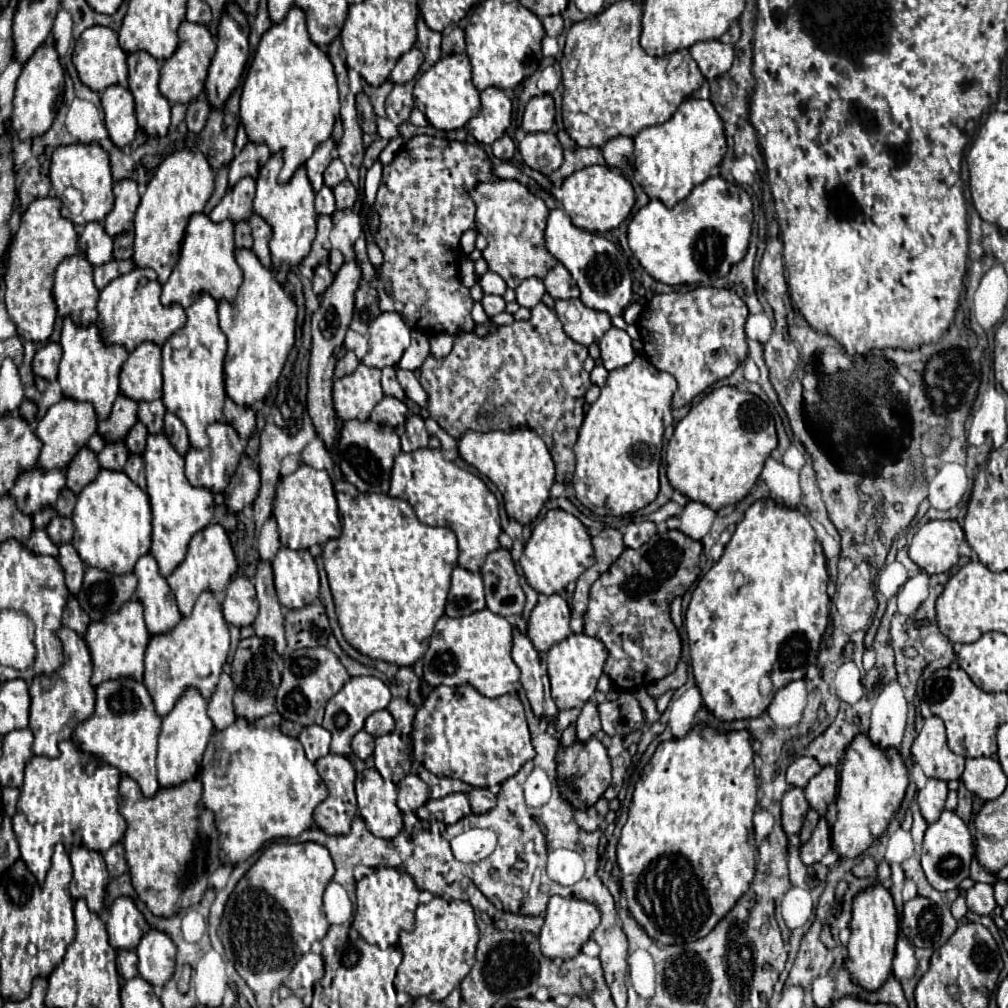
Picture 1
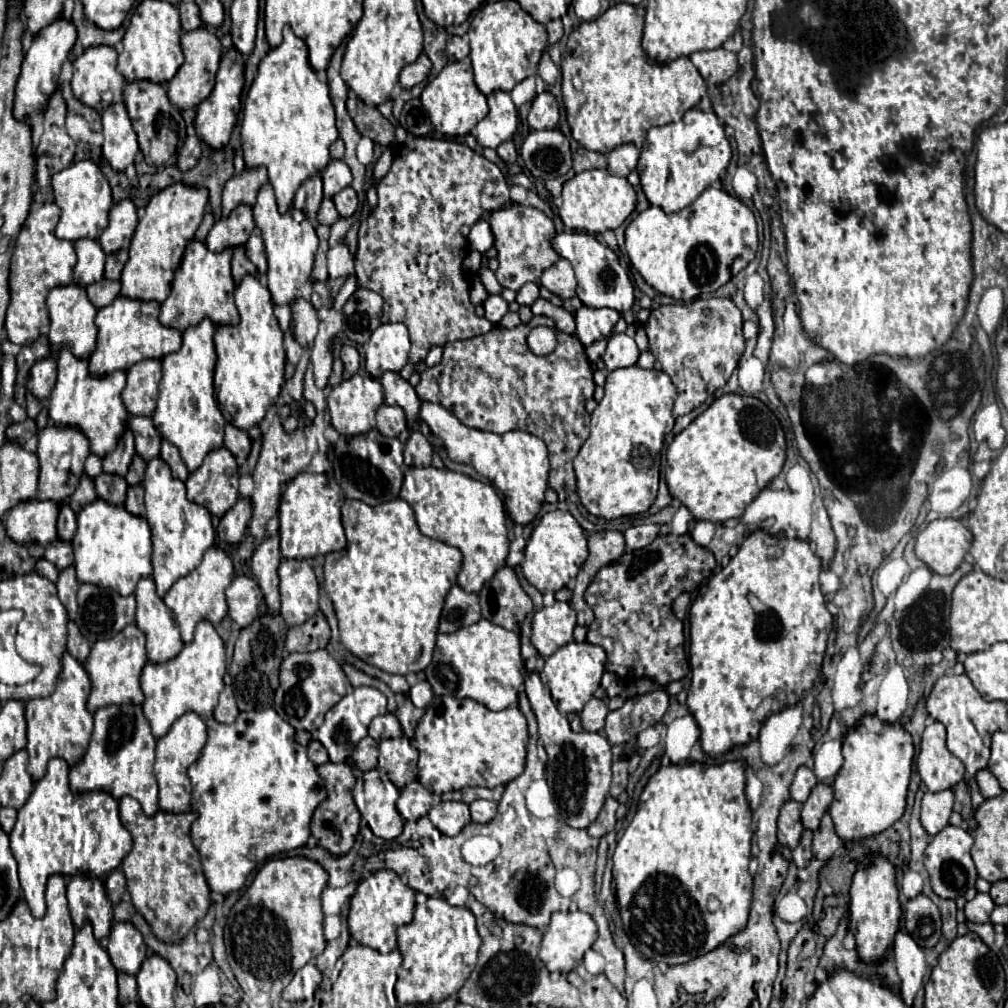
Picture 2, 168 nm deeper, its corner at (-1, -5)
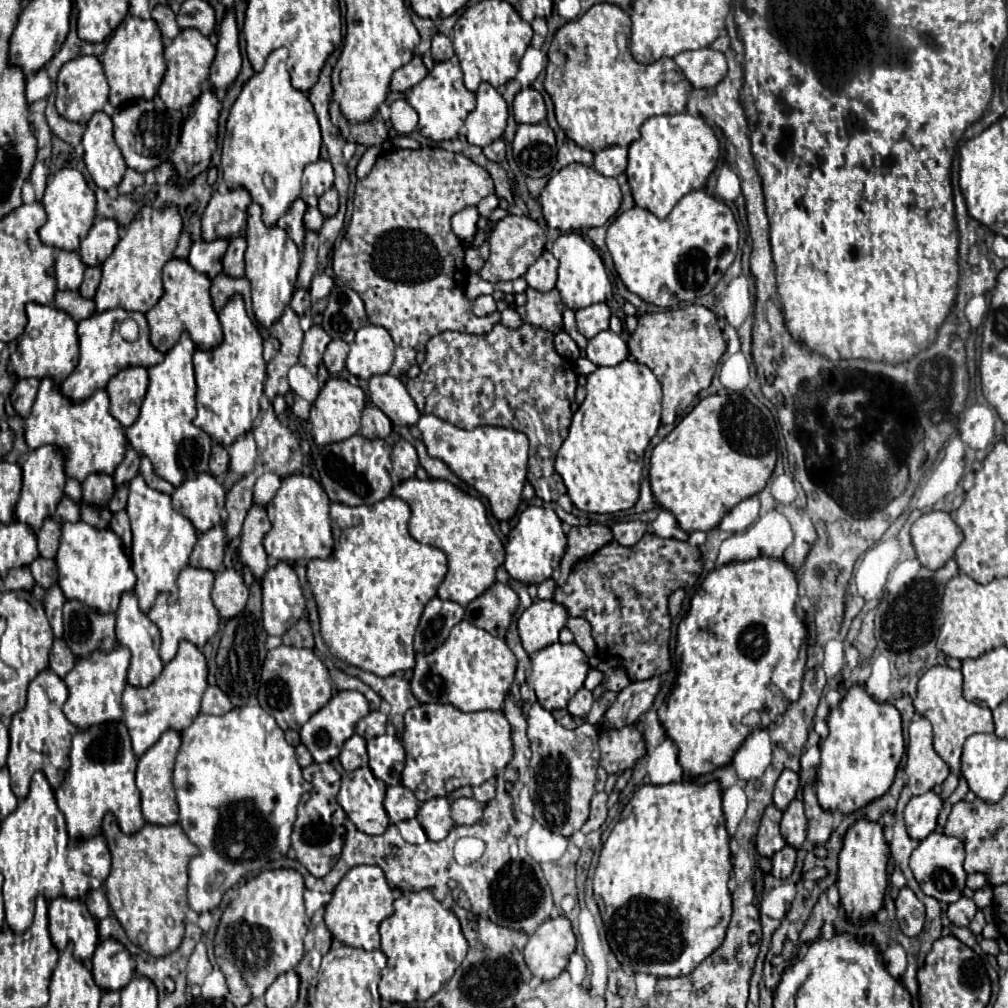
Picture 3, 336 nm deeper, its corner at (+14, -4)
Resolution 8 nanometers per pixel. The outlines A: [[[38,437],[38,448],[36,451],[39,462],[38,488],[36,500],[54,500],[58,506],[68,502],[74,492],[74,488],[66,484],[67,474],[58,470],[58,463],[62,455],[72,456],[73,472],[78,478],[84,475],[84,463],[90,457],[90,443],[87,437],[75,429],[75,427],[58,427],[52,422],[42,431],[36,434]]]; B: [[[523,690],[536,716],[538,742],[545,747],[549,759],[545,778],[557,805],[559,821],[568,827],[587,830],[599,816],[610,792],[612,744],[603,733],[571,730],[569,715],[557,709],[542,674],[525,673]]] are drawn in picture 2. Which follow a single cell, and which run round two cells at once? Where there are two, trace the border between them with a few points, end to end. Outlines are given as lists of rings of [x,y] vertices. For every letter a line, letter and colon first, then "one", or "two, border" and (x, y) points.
A: one
B: one

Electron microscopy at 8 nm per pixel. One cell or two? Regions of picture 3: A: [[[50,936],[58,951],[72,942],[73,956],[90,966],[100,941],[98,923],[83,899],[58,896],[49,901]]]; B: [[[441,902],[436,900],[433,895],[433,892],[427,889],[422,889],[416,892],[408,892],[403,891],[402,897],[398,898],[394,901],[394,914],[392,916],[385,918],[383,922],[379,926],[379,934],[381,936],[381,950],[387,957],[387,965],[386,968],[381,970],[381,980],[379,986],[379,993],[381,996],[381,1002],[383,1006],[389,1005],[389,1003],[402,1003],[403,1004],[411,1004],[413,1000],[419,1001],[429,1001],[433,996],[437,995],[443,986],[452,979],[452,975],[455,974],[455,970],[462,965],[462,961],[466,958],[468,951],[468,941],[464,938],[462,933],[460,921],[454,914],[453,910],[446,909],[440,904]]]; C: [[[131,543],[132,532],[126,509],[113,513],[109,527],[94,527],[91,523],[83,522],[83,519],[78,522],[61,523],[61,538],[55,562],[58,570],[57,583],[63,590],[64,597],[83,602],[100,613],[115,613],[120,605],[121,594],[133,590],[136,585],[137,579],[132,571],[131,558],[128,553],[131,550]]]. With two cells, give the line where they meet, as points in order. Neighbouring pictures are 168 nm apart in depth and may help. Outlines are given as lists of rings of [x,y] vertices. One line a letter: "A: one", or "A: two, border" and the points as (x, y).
A: one
B: one
C: two, border (108, 527), (122, 539), (123, 547), (127, 552)

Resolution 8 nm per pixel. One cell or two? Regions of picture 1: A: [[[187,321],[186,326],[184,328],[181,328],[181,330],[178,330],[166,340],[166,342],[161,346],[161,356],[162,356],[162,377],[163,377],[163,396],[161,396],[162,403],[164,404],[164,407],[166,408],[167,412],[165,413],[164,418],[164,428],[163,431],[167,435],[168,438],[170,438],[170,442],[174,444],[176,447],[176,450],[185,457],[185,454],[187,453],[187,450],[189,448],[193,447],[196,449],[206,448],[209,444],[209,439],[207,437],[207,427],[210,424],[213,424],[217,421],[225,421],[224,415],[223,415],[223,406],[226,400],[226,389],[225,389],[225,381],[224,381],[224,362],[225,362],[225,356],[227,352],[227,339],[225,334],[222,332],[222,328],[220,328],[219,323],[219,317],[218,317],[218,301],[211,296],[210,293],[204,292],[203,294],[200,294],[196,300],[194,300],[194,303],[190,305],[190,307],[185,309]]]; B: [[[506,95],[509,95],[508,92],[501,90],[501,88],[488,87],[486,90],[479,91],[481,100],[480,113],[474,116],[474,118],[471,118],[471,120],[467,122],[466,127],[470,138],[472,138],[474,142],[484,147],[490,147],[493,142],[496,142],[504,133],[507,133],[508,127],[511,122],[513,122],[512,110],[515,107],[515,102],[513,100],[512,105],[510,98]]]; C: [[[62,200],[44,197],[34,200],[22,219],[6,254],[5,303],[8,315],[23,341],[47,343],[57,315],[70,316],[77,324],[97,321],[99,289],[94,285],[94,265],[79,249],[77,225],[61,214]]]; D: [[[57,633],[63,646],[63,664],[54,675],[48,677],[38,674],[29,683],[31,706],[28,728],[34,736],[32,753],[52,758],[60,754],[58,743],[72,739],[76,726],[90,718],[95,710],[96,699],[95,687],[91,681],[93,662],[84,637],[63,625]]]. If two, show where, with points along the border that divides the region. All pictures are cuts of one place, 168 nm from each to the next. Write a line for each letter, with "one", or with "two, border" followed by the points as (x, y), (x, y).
A: two, border (167, 411), (172, 412), (183, 423), (191, 446)
B: one
C: two, border (80, 250), (68, 255), (54, 270), (52, 293), (58, 313)
D: one

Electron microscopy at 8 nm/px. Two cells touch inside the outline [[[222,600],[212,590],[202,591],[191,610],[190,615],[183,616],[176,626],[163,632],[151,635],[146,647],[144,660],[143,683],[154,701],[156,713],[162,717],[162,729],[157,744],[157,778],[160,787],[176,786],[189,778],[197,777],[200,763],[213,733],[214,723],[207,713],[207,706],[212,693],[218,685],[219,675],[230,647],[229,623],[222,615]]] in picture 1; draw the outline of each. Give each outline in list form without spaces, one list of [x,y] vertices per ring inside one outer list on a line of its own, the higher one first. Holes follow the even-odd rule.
[[[204,590],[199,594],[190,615],[183,616],[167,632],[151,635],[146,647],[143,683],[160,717],[172,711],[186,688],[198,688],[206,699],[210,699],[215,691],[219,675],[224,673],[223,666],[231,644],[229,623],[222,615],[221,603],[218,594]]]
[[[189,687],[178,698],[174,708],[162,717],[162,729],[157,744],[157,778],[160,787],[176,786],[197,777],[200,763],[213,733],[214,723],[207,713],[209,699],[198,688]]]

